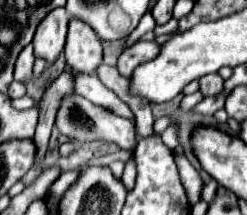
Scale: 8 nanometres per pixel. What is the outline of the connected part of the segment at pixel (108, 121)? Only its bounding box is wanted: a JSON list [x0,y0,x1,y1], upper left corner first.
[56,93,138,151]

